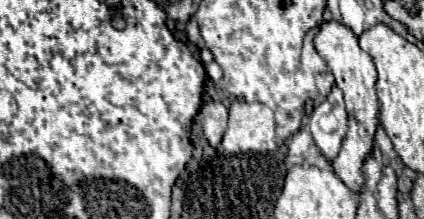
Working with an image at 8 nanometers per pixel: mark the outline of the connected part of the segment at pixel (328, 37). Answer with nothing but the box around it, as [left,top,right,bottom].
[314,22,380,192]

